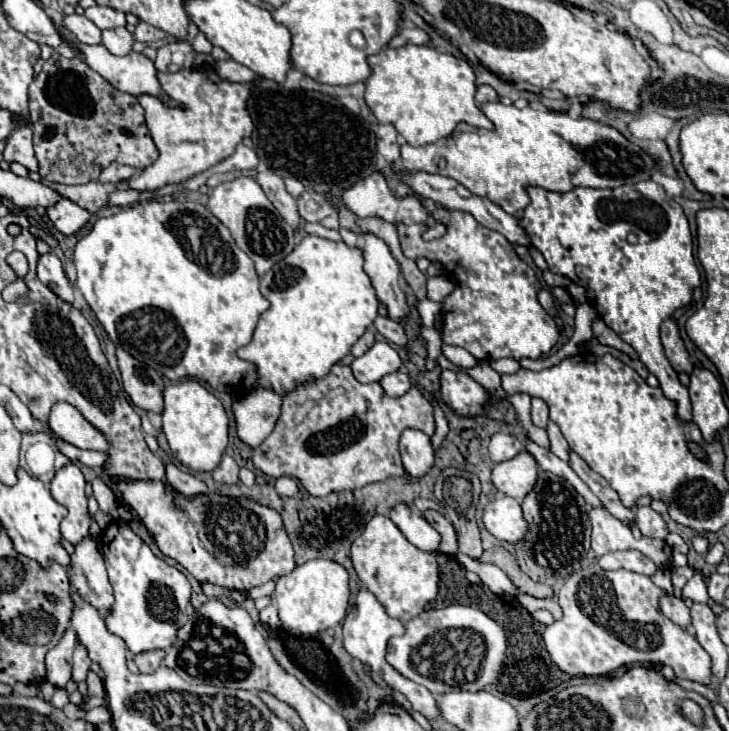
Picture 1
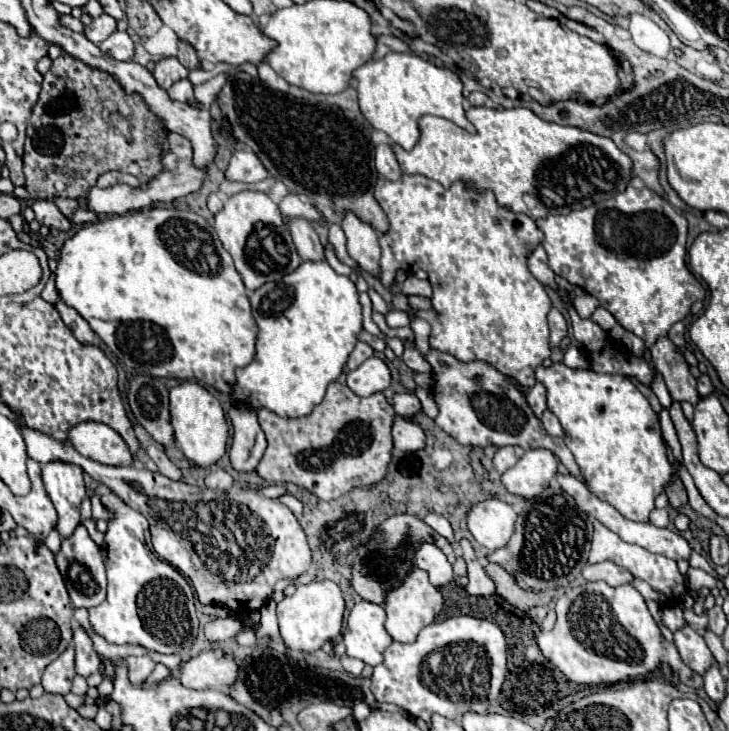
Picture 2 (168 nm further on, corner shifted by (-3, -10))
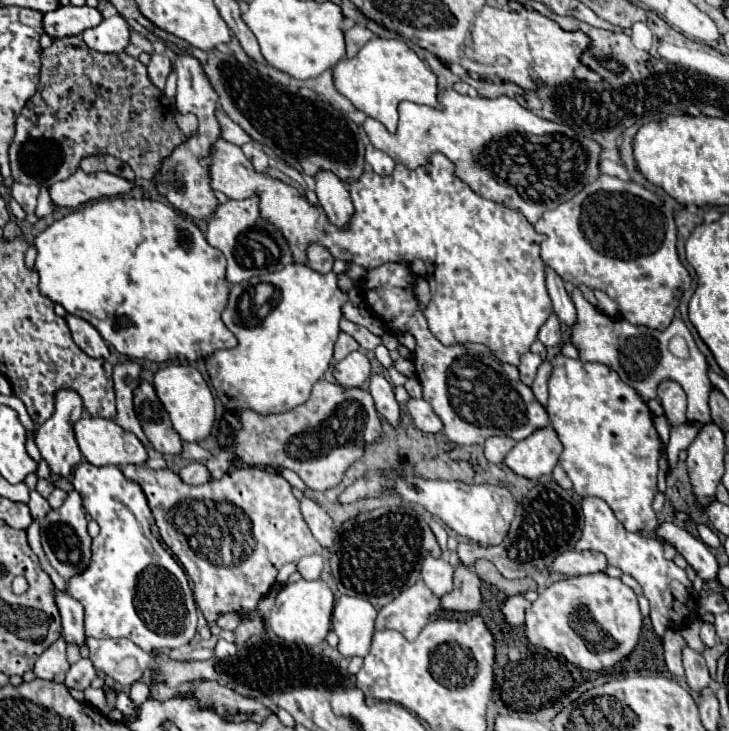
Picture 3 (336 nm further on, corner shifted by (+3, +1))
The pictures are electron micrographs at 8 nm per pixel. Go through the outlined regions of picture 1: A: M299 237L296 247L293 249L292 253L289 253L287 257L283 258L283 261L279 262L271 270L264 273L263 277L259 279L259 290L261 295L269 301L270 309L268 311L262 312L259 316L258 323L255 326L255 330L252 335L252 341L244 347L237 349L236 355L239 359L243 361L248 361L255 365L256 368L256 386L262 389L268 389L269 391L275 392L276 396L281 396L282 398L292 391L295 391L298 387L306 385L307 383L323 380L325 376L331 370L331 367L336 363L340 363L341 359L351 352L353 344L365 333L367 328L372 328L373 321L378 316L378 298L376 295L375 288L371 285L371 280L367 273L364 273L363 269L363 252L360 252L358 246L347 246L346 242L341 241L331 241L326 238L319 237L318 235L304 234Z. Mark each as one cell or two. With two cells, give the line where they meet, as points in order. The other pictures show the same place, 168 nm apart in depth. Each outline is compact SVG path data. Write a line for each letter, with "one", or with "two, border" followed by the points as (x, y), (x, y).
A: one

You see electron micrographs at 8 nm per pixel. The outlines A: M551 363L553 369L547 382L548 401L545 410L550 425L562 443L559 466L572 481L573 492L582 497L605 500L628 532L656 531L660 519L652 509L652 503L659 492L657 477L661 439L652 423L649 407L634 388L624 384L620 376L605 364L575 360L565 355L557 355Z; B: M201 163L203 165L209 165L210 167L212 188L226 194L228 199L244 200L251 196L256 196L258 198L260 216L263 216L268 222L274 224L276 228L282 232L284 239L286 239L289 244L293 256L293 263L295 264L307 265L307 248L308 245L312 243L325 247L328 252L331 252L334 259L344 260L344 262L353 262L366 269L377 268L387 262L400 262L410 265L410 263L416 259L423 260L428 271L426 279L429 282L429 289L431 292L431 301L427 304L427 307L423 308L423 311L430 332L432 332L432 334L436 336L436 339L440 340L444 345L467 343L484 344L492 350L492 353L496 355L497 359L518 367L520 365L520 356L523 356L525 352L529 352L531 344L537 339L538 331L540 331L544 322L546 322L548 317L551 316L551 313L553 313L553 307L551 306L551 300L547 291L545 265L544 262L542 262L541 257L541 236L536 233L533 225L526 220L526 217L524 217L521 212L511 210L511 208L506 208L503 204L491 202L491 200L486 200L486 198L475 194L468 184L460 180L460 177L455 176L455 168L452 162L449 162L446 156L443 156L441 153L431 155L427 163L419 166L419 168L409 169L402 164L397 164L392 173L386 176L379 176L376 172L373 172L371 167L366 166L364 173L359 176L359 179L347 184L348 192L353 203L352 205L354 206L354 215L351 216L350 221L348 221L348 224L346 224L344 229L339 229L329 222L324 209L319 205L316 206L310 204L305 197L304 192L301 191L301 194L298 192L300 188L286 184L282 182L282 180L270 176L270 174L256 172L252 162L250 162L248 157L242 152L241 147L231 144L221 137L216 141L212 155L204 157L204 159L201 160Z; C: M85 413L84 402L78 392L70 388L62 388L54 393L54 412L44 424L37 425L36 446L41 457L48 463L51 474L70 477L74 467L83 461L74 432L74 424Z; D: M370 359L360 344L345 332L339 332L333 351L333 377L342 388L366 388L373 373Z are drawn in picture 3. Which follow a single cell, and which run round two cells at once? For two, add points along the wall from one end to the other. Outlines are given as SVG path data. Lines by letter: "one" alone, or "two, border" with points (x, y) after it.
A: one
B: one
C: one
D: two, border (361, 350), (351, 351), (334, 362)

